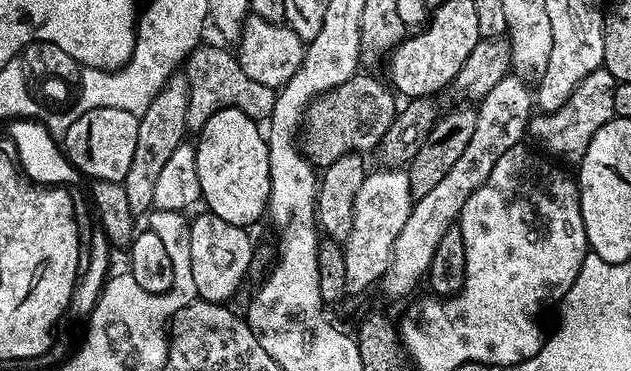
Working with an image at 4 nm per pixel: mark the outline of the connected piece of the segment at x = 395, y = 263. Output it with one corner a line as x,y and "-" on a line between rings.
507,74
487,97
479,101
475,133
471,137
467,149
459,156
459,161
447,169
446,175
440,179
439,185
427,193
427,197
414,202
411,213
407,217
407,225
395,239
395,249
391,257
391,265
381,279
379,290
389,299
401,299
409,294
429,274
431,257
435,255
435,245
439,245
439,237
447,233
455,221
460,220
463,205
467,205
467,197
491,177
491,169
495,169
495,161
507,153
507,149
518,146
526,138
530,118
535,111
535,95
530,84
524,83
521,76

